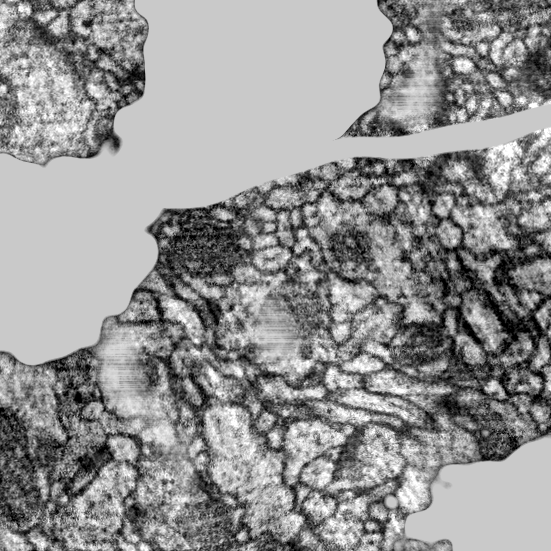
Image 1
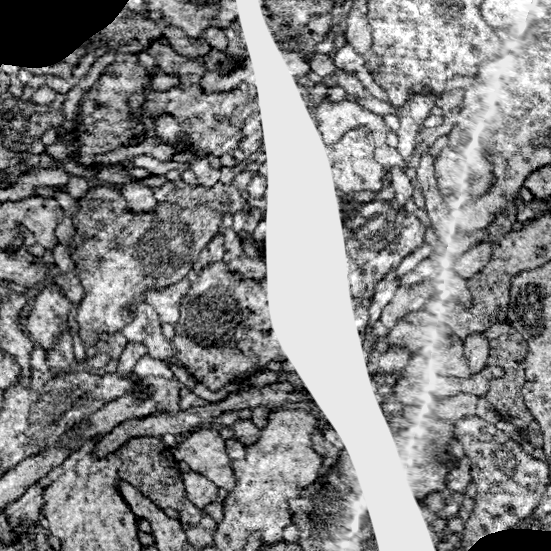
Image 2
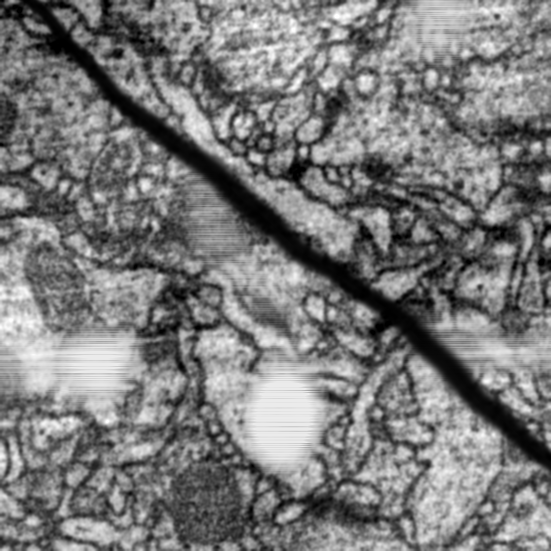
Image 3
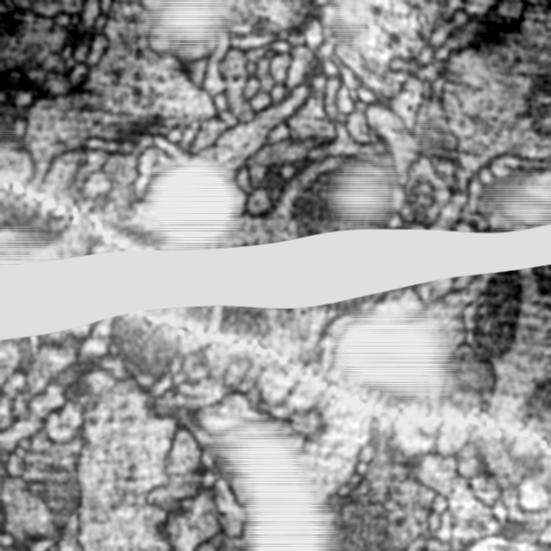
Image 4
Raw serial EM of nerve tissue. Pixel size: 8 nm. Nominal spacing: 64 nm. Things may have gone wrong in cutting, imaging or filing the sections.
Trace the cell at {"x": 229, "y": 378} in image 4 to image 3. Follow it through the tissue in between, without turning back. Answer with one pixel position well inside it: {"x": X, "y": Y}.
{"x": 335, "y": 317}

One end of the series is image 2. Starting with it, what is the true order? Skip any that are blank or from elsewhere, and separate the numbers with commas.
2, 1, 4, 3

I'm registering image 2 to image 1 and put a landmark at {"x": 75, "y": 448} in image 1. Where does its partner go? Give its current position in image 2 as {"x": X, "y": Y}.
{"x": 517, "y": 407}

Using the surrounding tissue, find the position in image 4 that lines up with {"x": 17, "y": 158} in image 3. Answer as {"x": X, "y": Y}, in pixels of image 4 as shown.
{"x": 530, "y": 143}

